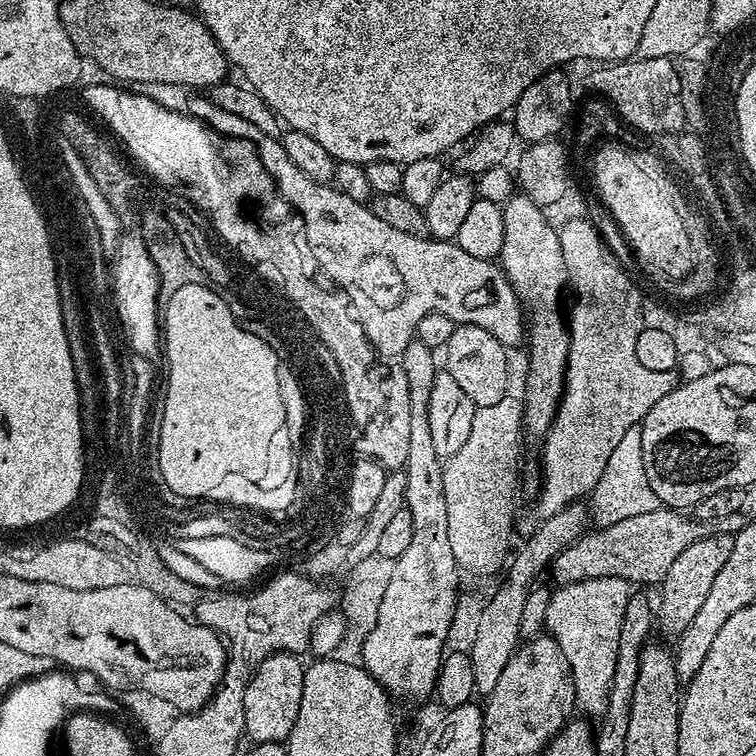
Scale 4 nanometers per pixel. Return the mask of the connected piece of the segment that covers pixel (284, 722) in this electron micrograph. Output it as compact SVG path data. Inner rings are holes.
M274 652L264 659L256 671L252 673L250 682L244 691L244 731L247 739L256 744L287 741L290 730L294 730L294 722L298 722L298 706L302 706L302 682L305 665L300 664L301 657L290 652Z

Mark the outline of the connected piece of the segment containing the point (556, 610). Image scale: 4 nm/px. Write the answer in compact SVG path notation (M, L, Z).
M602 576L557 587L549 598L544 627L547 635L555 638L568 663L568 675L572 677L576 691L576 708L589 712L584 713L589 717L599 717L606 710L608 690L614 676L614 662L618 656L618 634L622 634L622 614L626 614L629 595L630 585L627 580L619 580L617 576Z

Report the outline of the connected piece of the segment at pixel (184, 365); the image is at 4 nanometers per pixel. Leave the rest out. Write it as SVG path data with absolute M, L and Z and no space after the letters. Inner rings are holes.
M207 283L191 284L182 286L182 290L174 290L174 298L163 305L162 308L162 348L168 351L168 393L164 396L164 413L160 416L160 441L156 444L156 457L154 463L160 469L160 474L165 480L166 486L174 494L184 497L188 502L203 501L211 489L217 488L220 481L225 476L234 474L234 478L245 477L248 481L252 480L261 483L263 476L270 476L274 472L274 444L277 438L285 437L284 423L286 422L286 410L283 409L282 396L279 394L278 386L278 366L279 358L275 356L274 350L262 342L262 338L255 337L244 329L243 323L236 320L227 305L225 297L220 296L215 287Z

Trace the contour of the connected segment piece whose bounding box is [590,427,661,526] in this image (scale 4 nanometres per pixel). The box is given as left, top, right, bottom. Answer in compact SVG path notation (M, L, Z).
M639 427L626 430L618 446L614 446L610 458L606 461L606 468L602 470L602 478L598 478L598 482L592 487L591 500L591 519L597 520L596 524L600 526L634 518L634 514L650 514L650 510L661 507L659 498L646 482L646 472L642 462L642 434Z

